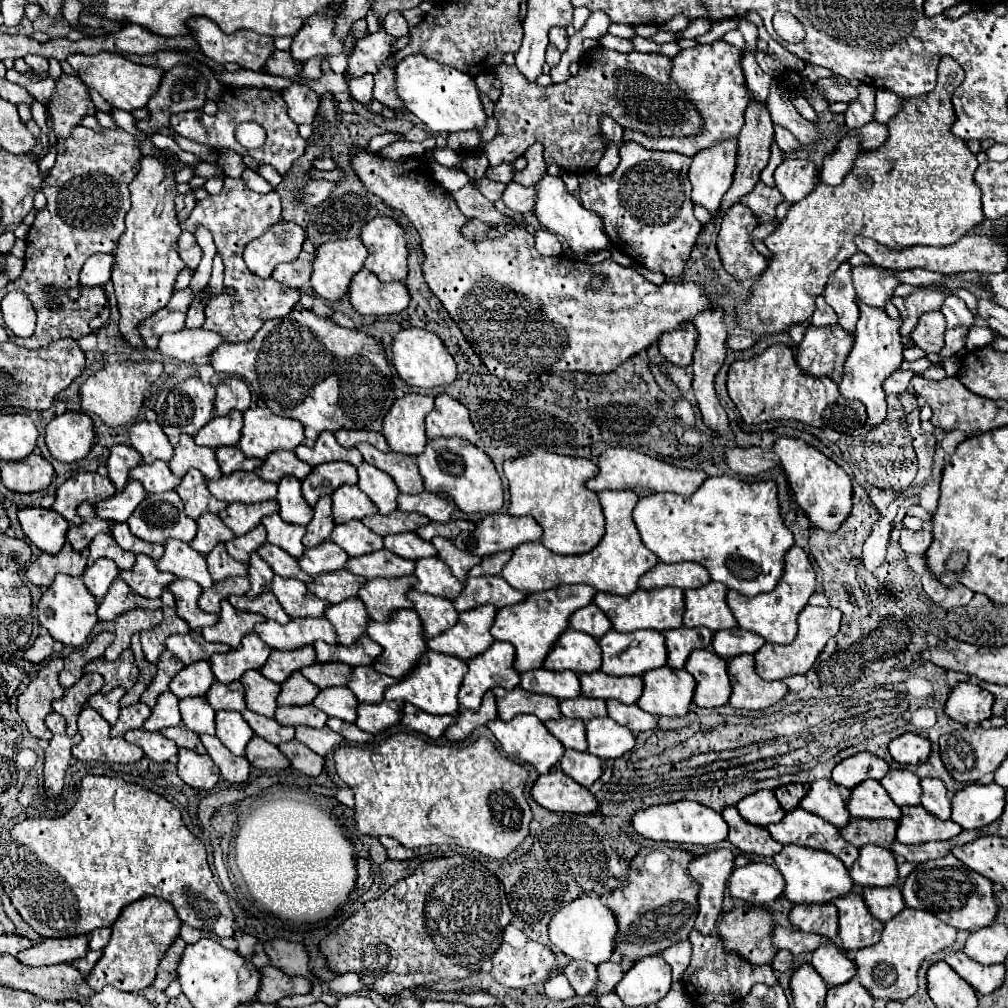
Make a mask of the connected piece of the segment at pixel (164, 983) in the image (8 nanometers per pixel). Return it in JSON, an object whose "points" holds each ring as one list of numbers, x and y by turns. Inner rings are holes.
{"points":[[179,936,176,941,168,947,168,951,164,953,160,965,158,965,158,973,156,973,156,981,152,983,156,989,164,991,168,987,170,981,176,979,176,965,180,961,180,955,182,955,182,949,185,949,187,944]]}

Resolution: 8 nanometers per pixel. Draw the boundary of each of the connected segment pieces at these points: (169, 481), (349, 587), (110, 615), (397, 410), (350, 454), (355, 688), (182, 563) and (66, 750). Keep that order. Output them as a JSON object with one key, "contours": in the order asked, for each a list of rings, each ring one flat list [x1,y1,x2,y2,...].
{"contours":[[[154,461,152,465,138,465,130,471,130,479,140,481,148,493,162,493,172,491,180,485,180,479,172,475,168,465,164,461]],[[342,569,336,573,324,573,316,577,308,585,308,589,320,599,326,599,330,603,342,603,350,597,358,597,358,591,364,583,366,583,364,577,356,577,346,569]],[[116,577,110,591,106,593,106,597,102,599,100,607,98,607,98,619,100,621,114,621,118,615,132,611,132,609,160,609,162,601,160,599,144,599,140,595,136,595,126,583,124,579]],[[408,393,396,399,384,417,382,435,392,451,402,455,420,455,428,443,424,431,424,417,434,409,434,397]],[[320,433,318,441,314,447,306,447,306,445,300,445,296,447,294,451,298,455,298,459,306,461,310,467,316,467,316,465,322,465,322,463,330,463,330,461,346,461,354,467,358,467,364,459,360,455,358,449,346,449,346,447,340,447,334,433]],[[354,667,348,687,360,703,380,703,384,699,384,687,396,683,394,677,378,673,374,667]],[[170,539,170,541,166,541,164,547,166,547,166,553,158,561,158,571,174,573,178,579,192,579,202,589,208,589,214,585,214,581,208,573,204,555,200,555,198,551,194,551,188,543,184,543,180,539]],[[50,713,46,717,48,729,54,733,50,739,50,745,46,749,44,759,44,791,50,797,56,797,62,793,64,787,64,773,70,767,72,759,72,739,66,735,66,721,58,713]]]}

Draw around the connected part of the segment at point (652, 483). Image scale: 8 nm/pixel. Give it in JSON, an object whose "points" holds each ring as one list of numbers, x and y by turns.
{"points":[[614,447,608,449,600,459,598,459,598,475,592,477,588,481,588,487,592,491,606,491,606,489,630,489,634,491,638,497,646,497,652,493,660,493,660,491,668,491,668,493,678,493,684,497,690,497,704,481,706,481,706,473,704,471,690,471,690,469,680,469,674,465,668,465,660,459,648,457,644,453,632,451,632,449,624,449,624,447]]}

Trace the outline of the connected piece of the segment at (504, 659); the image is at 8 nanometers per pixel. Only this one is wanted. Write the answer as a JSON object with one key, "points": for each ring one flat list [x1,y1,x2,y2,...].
{"points":[[496,641,488,651,468,661,468,673,460,687,458,699,466,709,478,709,486,691,494,687,516,689,520,675,514,669,516,649,506,641]]}

